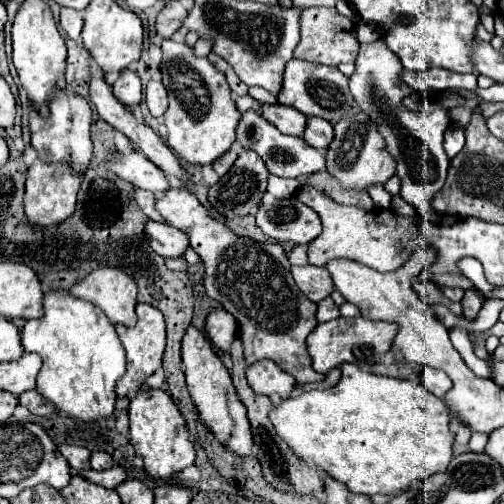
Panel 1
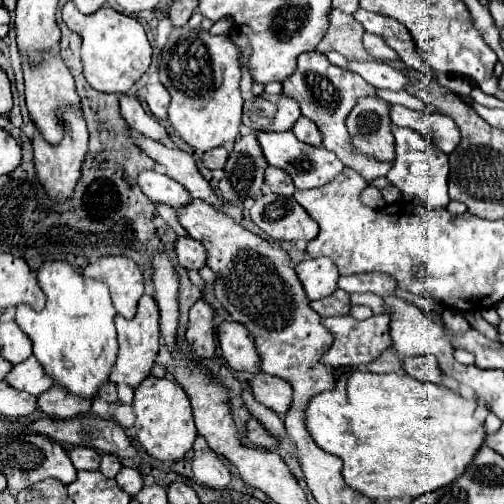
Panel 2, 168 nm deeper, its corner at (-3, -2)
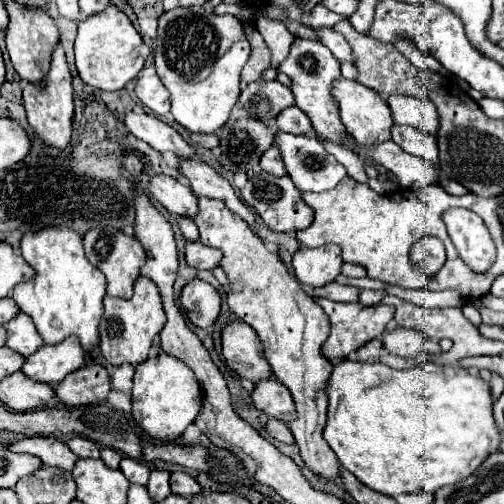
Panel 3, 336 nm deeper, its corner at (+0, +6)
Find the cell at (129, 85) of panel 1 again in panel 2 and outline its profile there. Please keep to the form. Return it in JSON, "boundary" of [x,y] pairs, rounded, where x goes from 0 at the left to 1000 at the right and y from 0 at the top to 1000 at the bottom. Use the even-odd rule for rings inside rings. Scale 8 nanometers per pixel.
{"boundary":[[[242,190],[238,194],[238,222],[242,222],[242,234],[254,242],[254,250],[266,262],[274,262],[290,274],[302,274],[310,282],[329,282],[333,278],[329,254],[317,250],[306,234],[298,234],[270,194]]]}

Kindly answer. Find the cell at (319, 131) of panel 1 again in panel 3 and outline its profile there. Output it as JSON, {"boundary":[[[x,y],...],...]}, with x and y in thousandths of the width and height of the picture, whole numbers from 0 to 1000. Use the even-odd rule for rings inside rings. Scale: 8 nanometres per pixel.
{"boundary":[[[589,210],[565,214],[550,230],[550,250],[554,250],[554,258],[562,258],[569,266],[613,266],[613,262],[621,262],[613,230],[601,218],[593,218]]]}

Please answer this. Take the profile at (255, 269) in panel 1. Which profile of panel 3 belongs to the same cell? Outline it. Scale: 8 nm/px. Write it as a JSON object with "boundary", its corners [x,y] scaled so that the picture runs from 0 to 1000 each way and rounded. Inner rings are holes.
{"boundary":[[[395,393],[395,421],[383,429],[383,440],[399,464],[395,476],[407,488],[442,500],[435,528],[454,552],[450,603],[458,619],[510,659],[526,714],[546,750],[577,774],[589,829],[569,845],[577,849],[605,925],[645,956],[673,956],[673,913],[637,861],[649,833],[649,758],[661,738],[661,722],[637,702],[637,683],[653,667],[653,631],[625,595],[601,579],[593,556],[573,544],[554,504],[530,496],[526,480],[494,452],[494,444],[454,421],[446,405],[419,393]]]}

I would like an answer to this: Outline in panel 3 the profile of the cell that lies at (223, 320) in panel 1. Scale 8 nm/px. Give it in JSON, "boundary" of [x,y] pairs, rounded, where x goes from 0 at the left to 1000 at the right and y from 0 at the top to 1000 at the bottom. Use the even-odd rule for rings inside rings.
{"boundary":[[[454,639],[438,659],[438,679],[450,726],[478,750],[514,758],[542,746],[538,726],[522,706],[518,675],[510,675],[510,663],[494,643]]]}

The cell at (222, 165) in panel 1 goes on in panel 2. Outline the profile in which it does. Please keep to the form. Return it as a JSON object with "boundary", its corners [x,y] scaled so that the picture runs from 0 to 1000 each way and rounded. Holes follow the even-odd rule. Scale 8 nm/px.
{"boundary":[[[425,294],[425,298],[413,298],[401,306],[401,317],[409,325],[409,333],[417,337],[429,337],[429,333],[440,333],[448,325],[448,313],[452,313],[452,302],[448,294]]]}

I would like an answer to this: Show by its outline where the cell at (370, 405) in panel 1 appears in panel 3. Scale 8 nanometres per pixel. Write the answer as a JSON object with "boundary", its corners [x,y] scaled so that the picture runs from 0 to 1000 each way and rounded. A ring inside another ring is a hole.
{"boundary":[[[681,714],[677,722],[665,726],[665,754],[653,758],[653,813],[649,813],[649,845],[645,845],[641,861],[645,861],[645,873],[657,885],[657,893],[669,901],[677,925],[688,929],[700,944],[708,944],[708,952],[716,952],[736,972],[748,972],[752,980],[768,980],[768,984],[788,984],[800,976],[855,976],[859,980],[875,964],[923,952],[927,944],[935,944],[942,937],[942,929],[950,929],[958,921],[958,913],[970,901],[990,893],[994,865],[990,865],[990,849],[978,833],[974,806],[978,806],[978,794],[974,794],[974,778],[966,770],[966,762],[950,746],[938,746],[935,738],[927,738],[911,726],[883,730],[883,726],[867,726],[859,718],[839,718],[839,722],[823,726],[819,734],[780,734],[760,722]]]}

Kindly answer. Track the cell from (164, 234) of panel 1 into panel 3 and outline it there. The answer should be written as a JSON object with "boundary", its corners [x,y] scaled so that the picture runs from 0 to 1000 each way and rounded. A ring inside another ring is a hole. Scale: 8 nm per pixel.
{"boundary":[[[371,480],[367,512],[371,512],[371,524],[391,536],[419,536],[435,524],[438,500],[431,492],[415,492],[399,480]]]}

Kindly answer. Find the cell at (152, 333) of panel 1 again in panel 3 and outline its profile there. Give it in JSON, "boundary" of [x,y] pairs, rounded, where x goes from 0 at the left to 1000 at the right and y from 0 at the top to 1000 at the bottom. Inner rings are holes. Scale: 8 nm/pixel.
{"boundary":[[[276,552],[268,560],[268,579],[256,595],[244,591],[224,591],[208,587],[208,623],[200,635],[200,702],[220,726],[240,726],[240,722],[280,722],[292,714],[292,698],[304,683],[304,671],[319,659],[327,647],[327,619],[319,603],[319,583],[312,563],[304,563],[292,552]]]}

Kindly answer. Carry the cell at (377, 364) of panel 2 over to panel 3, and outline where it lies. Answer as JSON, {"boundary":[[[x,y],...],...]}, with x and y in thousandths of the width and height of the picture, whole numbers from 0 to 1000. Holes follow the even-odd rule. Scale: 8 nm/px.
{"boundary":[[[736,675],[732,683],[724,683],[724,690],[712,690],[708,702],[712,702],[716,714],[744,714],[752,706],[756,690],[760,690],[756,675]]]}

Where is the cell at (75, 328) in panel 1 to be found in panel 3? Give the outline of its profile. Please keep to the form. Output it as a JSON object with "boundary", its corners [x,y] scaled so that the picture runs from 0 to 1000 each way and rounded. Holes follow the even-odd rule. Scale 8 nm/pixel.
{"boundary":[[[85,452],[46,468],[42,508],[73,544],[62,560],[26,571],[22,591],[34,599],[38,615],[65,631],[89,683],[117,683],[121,675],[149,667],[157,671],[165,698],[177,702],[196,683],[196,639],[204,627],[212,556],[204,540],[169,512],[161,468],[137,452]]]}

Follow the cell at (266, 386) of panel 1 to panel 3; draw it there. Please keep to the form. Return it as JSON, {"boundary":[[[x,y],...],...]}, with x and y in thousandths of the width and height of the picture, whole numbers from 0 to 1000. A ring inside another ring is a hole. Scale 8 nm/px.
{"boundary":[[[546,750],[510,758],[498,790],[506,806],[530,825],[542,825],[558,837],[577,837],[585,829],[585,798],[577,790],[577,778]]]}

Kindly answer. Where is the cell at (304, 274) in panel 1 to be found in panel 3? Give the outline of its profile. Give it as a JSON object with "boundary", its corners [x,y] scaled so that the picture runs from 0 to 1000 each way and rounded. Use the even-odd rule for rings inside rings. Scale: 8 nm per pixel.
{"boundary":[[[669,484],[601,492],[581,508],[581,532],[589,556],[621,571],[661,560],[677,544],[677,524],[681,516]]]}

